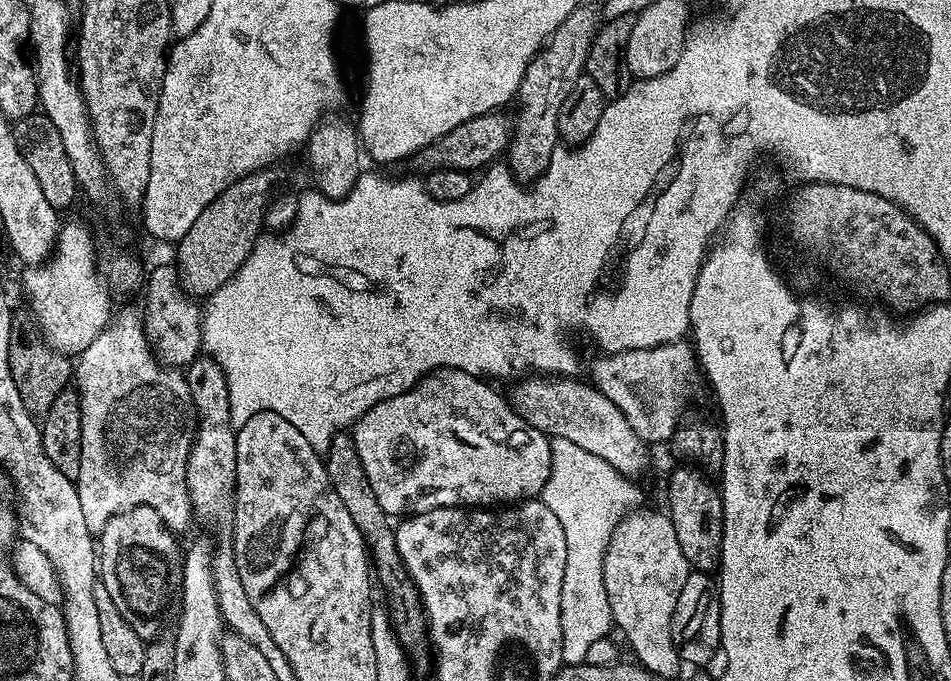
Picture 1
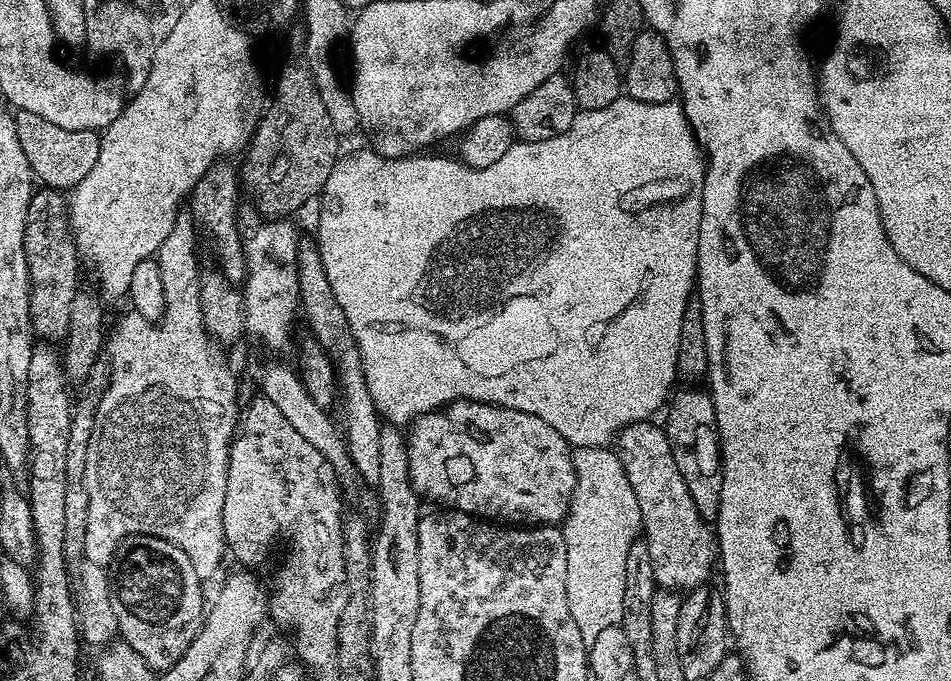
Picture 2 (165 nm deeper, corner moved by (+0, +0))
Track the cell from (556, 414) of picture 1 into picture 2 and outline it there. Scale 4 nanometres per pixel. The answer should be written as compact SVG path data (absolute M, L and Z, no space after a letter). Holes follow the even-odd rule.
M643 420L626 426L614 441L622 466L630 478L642 525L642 540L650 550L650 562L657 585L664 590L705 587L718 564L718 541L713 525L700 516L682 474L674 462L665 429Z

